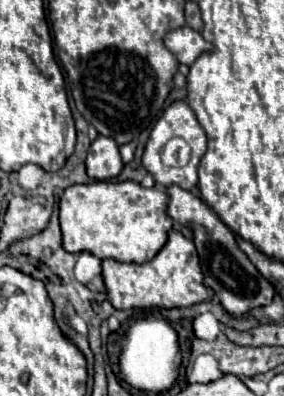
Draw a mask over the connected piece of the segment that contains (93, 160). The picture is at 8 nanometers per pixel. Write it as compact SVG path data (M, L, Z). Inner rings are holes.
M98 136L86 156L88 176L94 180L108 180L122 172L122 158L118 152L118 144L108 136Z

